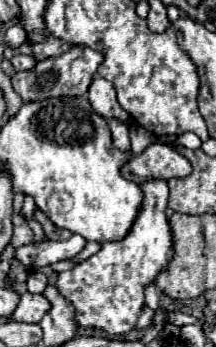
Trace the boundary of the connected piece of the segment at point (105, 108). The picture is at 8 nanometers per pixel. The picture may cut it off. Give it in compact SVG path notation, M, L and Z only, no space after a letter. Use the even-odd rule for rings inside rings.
M97 77L91 87L89 87L89 103L91 107L105 119L117 117L121 121L129 121L129 115L119 107L117 97L115 97L115 87L111 81Z

